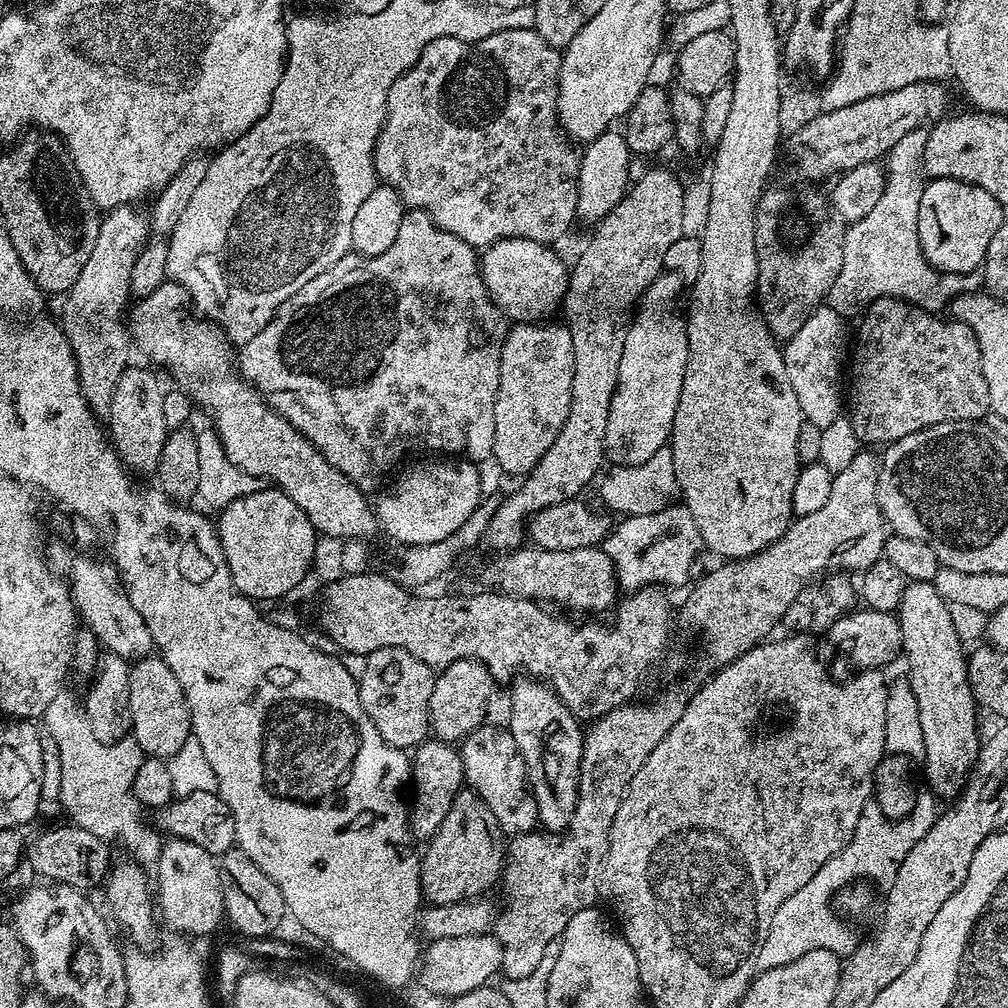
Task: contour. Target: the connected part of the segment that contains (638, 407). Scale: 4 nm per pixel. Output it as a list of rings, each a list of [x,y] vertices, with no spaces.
[[[663,273],[645,292],[645,303],[629,323],[626,345],[623,347],[622,361],[619,366],[619,380],[614,398],[611,400],[610,416],[607,418],[605,457],[615,467],[627,468],[641,466],[654,454],[667,445],[671,439],[674,414],[677,413],[678,398],[681,397],[682,382],[685,380],[685,368],[688,365],[688,333],[673,302],[682,289],[682,281],[672,273]]]

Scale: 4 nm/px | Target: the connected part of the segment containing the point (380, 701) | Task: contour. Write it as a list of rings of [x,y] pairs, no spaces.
[[[383,648],[374,650],[367,657],[366,674],[358,681],[362,710],[374,722],[378,734],[392,748],[415,749],[430,736],[428,699],[436,685],[433,669],[423,664],[405,648]]]

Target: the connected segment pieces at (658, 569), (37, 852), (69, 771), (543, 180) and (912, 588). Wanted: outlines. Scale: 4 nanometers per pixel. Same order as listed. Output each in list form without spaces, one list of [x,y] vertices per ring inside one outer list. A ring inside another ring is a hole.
[[[683,504],[666,507],[660,513],[625,517],[609,531],[602,550],[615,566],[619,585],[628,592],[649,586],[678,586],[687,580],[698,552],[705,547],[693,515]]]
[[[91,827],[85,828],[52,828],[44,832],[36,841],[29,843],[26,848],[26,864],[29,864],[40,876],[56,886],[67,886],[88,890],[91,884],[105,883],[110,872],[108,864],[108,848],[100,840]]]
[[[62,690],[56,697],[54,698],[54,702],[50,702],[50,706],[46,706],[46,710],[44,711],[42,717],[42,723],[44,723],[43,731],[46,733],[48,731],[48,736],[50,739],[56,743],[56,756],[60,759],[60,800],[65,804],[66,807],[69,808],[72,812],[88,812],[87,815],[90,817],[90,820],[105,820],[106,823],[111,825],[113,829],[117,828],[118,831],[124,835],[124,844],[126,847],[132,851],[133,856],[131,856],[135,863],[139,864],[141,868],[145,870],[155,869],[156,863],[160,860],[160,850],[162,847],[162,838],[161,835],[157,832],[155,827],[149,826],[147,828],[146,825],[143,824],[140,820],[135,820],[134,817],[128,816],[132,812],[132,804],[134,805],[134,797],[132,795],[132,787],[134,786],[134,778],[138,774],[138,770],[140,769],[141,764],[144,763],[146,757],[143,752],[140,751],[139,746],[136,745],[135,739],[125,738],[123,740],[119,740],[116,744],[103,744],[102,742],[98,742],[98,738],[94,738],[94,730],[90,730],[90,726],[88,725],[88,720],[85,718],[84,713],[82,711],[81,705],[78,703],[77,697],[76,700],[74,697],[70,696],[66,690]]]
[[[505,26],[501,32],[491,32],[485,40],[477,40],[475,42],[467,42],[462,38],[455,38],[453,36],[443,36],[437,40],[431,40],[429,44],[424,48],[424,52],[420,56],[415,66],[408,72],[404,72],[403,75],[396,80],[394,86],[390,90],[388,95],[388,113],[384,119],[384,129],[380,131],[380,137],[376,139],[376,174],[377,177],[387,187],[392,188],[393,191],[400,196],[400,199],[404,201],[405,205],[409,209],[421,208],[424,212],[427,212],[431,216],[433,222],[437,224],[442,230],[446,230],[450,234],[454,234],[458,238],[462,238],[466,243],[472,245],[477,250],[483,250],[488,247],[489,244],[497,244],[500,240],[533,240],[539,244],[545,246],[555,245],[555,240],[560,240],[568,232],[568,227],[572,223],[577,223],[578,217],[576,215],[576,207],[578,206],[578,178],[580,177],[580,157],[579,151],[575,152],[573,145],[569,143],[567,139],[562,135],[561,129],[558,127],[558,117],[556,114],[556,99],[558,98],[558,90],[560,89],[560,61],[562,59],[561,53],[557,49],[551,48],[551,46],[541,38],[535,30],[535,27],[529,26],[527,28],[510,28]]]
[[[905,583],[898,607],[898,619],[902,630],[902,656],[903,659],[908,659],[906,679],[918,702],[918,714],[924,739],[922,762],[928,766],[929,785],[927,784],[927,787],[937,797],[955,798],[964,791],[968,777],[972,775],[976,760],[980,757],[982,747],[982,735],[980,736],[980,728],[976,725],[978,705],[968,681],[965,645],[954,628],[954,622],[951,620],[949,612],[949,603],[938,594],[935,583]]]

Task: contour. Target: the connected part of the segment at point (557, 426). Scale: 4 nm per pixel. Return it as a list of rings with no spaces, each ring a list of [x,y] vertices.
[[[520,322],[512,329],[505,331],[502,336],[502,343],[500,345],[500,377],[498,378],[498,394],[494,402],[494,446],[492,447],[492,456],[502,466],[502,470],[509,477],[515,478],[523,477],[525,474],[532,471],[532,468],[540,461],[542,456],[546,454],[546,450],[550,450],[550,446],[554,446],[554,440],[558,438],[562,430],[566,418],[570,414],[570,390],[574,382],[574,354],[572,353],[572,339],[568,333],[567,327],[560,326],[560,328],[540,328],[544,326],[537,326],[532,322]]]

